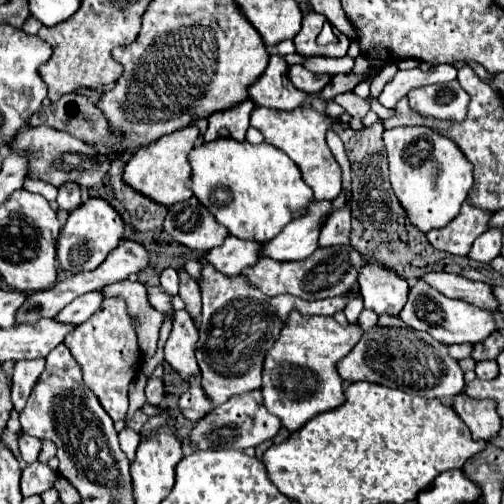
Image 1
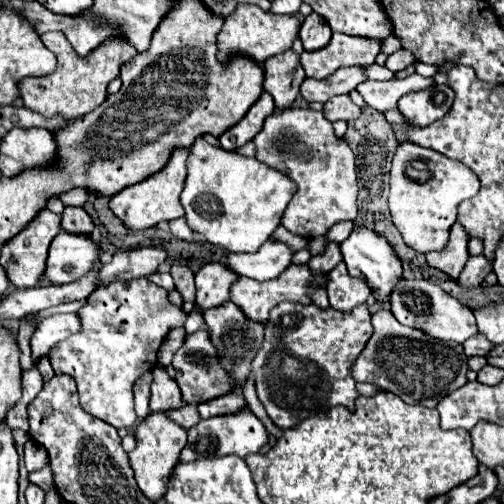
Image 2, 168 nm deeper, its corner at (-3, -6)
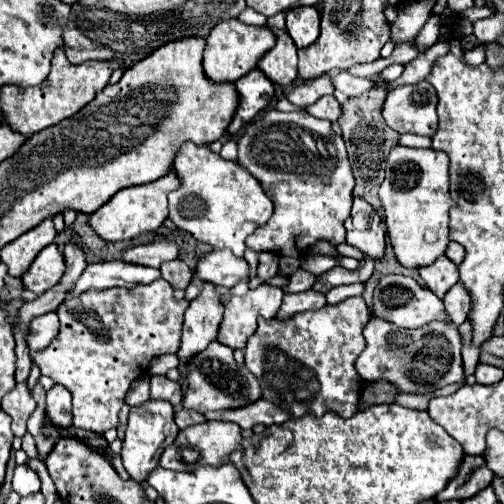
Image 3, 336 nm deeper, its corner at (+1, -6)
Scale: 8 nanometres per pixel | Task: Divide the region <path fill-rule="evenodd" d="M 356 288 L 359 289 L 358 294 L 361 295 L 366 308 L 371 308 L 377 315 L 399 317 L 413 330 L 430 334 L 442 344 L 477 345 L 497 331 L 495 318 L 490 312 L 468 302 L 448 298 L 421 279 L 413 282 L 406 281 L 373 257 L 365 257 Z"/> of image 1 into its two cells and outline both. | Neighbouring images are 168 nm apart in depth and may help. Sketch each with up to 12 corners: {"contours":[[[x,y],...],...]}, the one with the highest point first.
{"contours":[[[365,257],[356,288],[366,308],[398,317],[409,281]],[[410,282],[398,317],[446,345],[477,345],[493,314]]]}

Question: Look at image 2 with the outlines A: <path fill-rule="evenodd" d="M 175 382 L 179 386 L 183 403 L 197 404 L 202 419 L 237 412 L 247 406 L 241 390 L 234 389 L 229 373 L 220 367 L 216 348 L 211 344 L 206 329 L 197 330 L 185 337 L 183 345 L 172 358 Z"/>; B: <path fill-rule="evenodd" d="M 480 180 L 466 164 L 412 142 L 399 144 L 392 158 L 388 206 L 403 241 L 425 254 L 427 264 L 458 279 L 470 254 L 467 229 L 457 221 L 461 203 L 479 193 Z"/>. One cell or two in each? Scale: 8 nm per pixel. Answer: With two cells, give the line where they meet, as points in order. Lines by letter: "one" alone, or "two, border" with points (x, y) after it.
A: two, border (234, 389), (215, 396), (197, 404)
B: two, border (456, 220), (449, 230), (446, 243), (439, 250), (431, 250), (425, 254)

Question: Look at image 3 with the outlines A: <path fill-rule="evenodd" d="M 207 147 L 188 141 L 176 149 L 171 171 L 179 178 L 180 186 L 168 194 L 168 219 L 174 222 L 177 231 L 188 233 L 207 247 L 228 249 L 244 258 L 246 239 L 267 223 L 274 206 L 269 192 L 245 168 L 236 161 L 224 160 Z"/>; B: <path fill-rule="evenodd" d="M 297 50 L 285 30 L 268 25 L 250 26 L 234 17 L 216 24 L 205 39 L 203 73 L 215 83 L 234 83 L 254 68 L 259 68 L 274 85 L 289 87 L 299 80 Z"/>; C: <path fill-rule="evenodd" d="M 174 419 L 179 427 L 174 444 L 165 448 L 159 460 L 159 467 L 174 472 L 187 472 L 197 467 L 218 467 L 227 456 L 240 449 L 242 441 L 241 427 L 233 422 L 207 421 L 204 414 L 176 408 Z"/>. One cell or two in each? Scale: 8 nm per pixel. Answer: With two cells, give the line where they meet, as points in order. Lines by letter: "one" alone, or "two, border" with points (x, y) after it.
A: one
B: two, border (265, 27), (274, 36), (275, 41), (258, 60), (256, 67)
C: two, border (207, 421), (189, 425), (179, 431)

